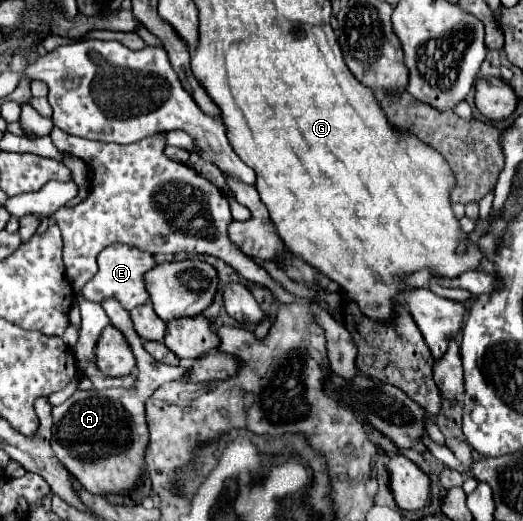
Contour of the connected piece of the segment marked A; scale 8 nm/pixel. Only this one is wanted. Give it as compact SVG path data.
M104 299L100 305L110 317L110 323L122 329L136 355L138 381L132 389L74 391L74 395L68 397L62 405L52 407L54 427L50 445L60 463L80 481L84 489L90 489L90 493L128 495L140 485L144 477L144 455L150 443L144 403L166 381L184 379L186 367L170 367L154 361L154 357L150 357L150 353L146 353L146 349L142 347L142 339L138 337L138 333L134 333L128 311L122 309L122 305L118 305L118 301L114 299Z

